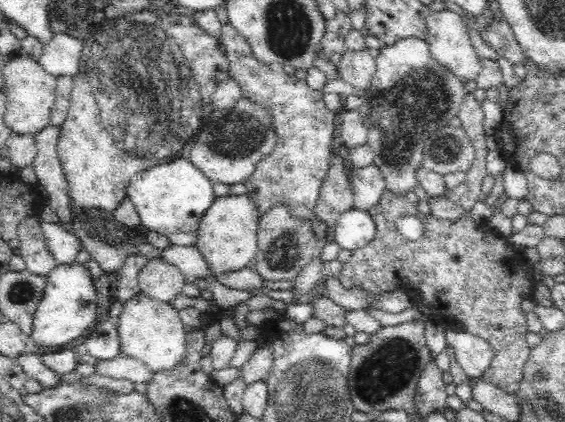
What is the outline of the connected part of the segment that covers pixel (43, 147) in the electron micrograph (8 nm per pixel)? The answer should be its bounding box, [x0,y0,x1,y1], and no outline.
[33,124,73,226]

